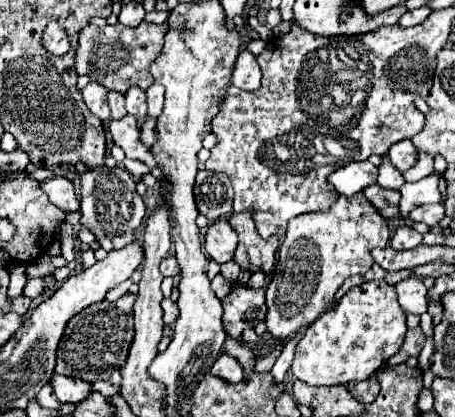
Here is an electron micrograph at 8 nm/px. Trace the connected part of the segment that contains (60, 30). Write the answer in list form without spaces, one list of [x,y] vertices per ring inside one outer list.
[[[48,22],[46,30],[44,30],[44,36],[42,36],[42,44],[54,56],[58,56],[58,54],[62,56],[70,50],[68,34],[66,34],[64,26],[60,26],[58,22]]]

